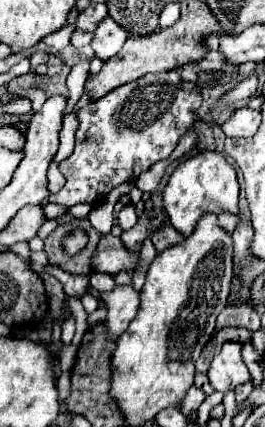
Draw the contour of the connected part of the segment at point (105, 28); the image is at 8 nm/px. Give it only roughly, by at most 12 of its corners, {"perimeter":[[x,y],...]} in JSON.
{"perimeter":[[103,18],[91,40],[95,56],[109,60],[127,34],[111,18]]}

